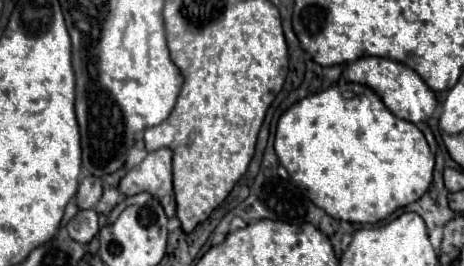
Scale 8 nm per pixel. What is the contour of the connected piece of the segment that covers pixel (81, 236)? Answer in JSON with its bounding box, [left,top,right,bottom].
[66,208,100,244]

